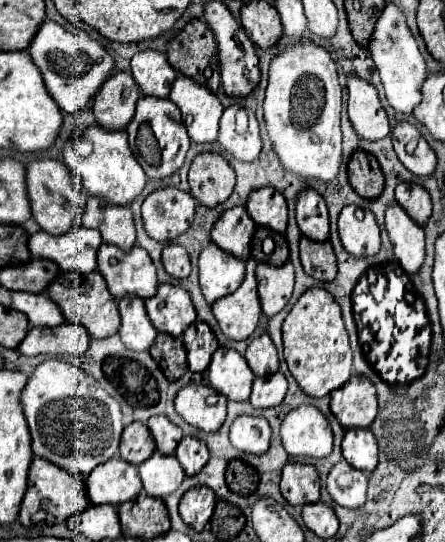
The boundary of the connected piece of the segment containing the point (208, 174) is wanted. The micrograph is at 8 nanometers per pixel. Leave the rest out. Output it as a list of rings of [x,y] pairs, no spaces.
[[[202,153],[194,157],[188,173],[188,185],[190,195],[202,205],[212,209],[212,205],[224,203],[232,195],[234,183],[234,171],[222,155]]]

